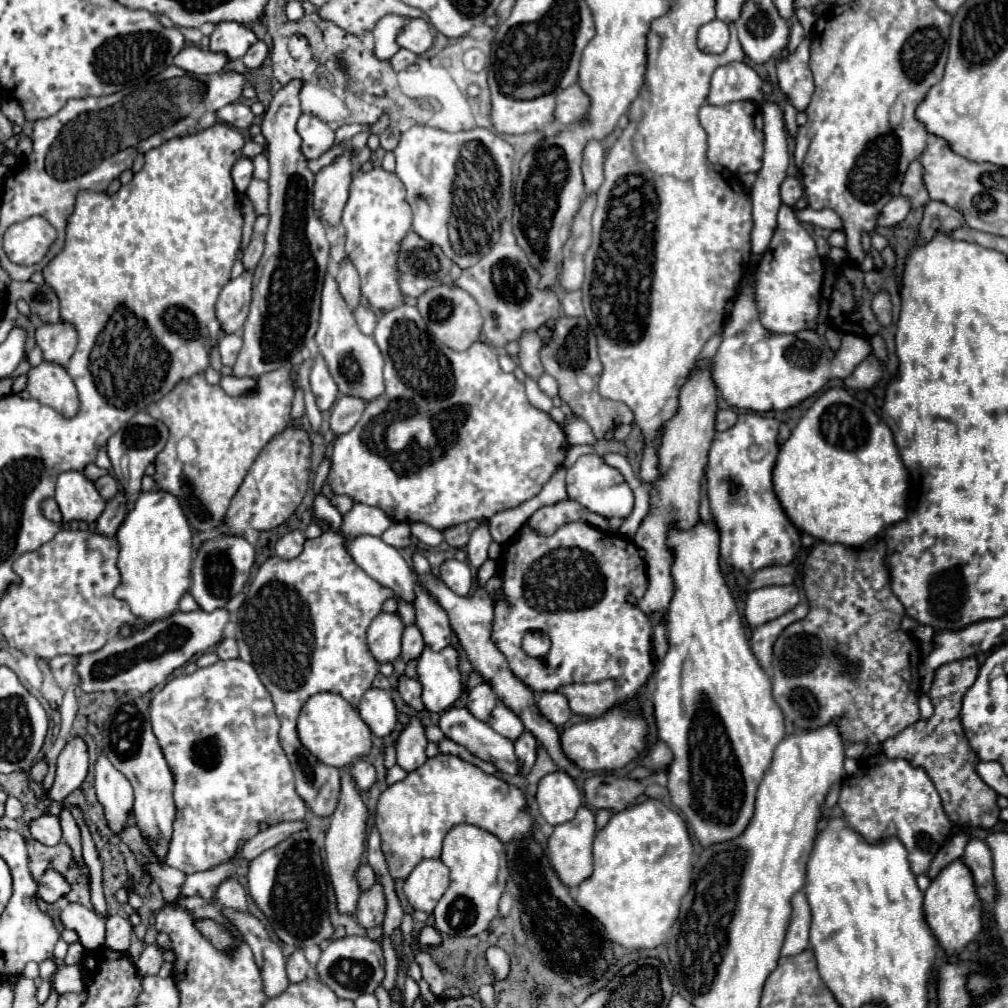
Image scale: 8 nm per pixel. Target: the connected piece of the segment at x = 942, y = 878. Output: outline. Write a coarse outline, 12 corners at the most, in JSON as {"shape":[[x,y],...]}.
{"shape":[[963,859],[925,891],[927,925],[947,953],[981,933],[983,903]]}

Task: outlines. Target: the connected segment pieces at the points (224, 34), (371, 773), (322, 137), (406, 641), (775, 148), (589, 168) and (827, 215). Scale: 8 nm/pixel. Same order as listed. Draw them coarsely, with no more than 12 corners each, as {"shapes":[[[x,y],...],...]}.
{"shapes":[[[235,21],[217,23],[211,51],[239,59],[257,41]],[[359,759],[351,765],[361,791],[375,783],[375,767]],[[301,115],[301,153],[317,159],[335,143],[335,131],[313,115]],[[417,625],[403,631],[401,657],[405,663],[423,651],[423,637]],[[775,103],[761,107],[763,167],[751,187],[753,259],[765,253],[787,177],[787,133]],[[603,143],[585,145],[581,173],[587,193],[603,183]],[[807,207],[797,211],[801,221],[841,229],[841,217],[833,209]]]}

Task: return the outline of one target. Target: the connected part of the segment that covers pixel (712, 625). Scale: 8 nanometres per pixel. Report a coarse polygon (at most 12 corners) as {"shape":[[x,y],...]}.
{"shape":[[669,527],[653,677],[669,795],[699,843],[749,825],[785,737],[721,573]]}

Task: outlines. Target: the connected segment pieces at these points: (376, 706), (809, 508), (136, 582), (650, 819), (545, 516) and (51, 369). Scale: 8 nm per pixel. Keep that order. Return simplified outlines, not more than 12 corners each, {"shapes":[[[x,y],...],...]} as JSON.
{"shapes":[[[383,689],[365,691],[359,715],[377,737],[397,727],[395,703]],[[827,389],[779,449],[791,523],[861,547],[905,517],[893,433]],[[139,495],[115,539],[115,597],[137,617],[179,611],[191,527],[177,497]],[[613,813],[575,901],[627,949],[667,941],[691,887],[683,817]],[[577,501],[541,507],[527,521],[543,535],[571,521],[607,531],[607,519]],[[63,365],[29,367],[31,399],[73,417],[77,389]]]}

